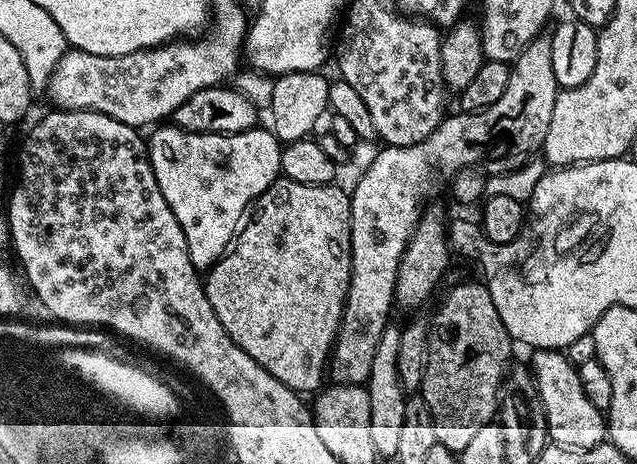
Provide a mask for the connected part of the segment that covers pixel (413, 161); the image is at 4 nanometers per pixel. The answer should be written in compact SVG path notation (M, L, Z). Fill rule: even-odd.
M544 31L538 37L534 37L527 46L519 53L511 65L511 74L509 75L509 87L505 87L505 92L501 94L501 99L497 99L497 103L487 105L480 109L477 113L465 113L462 111L455 111L455 114L444 116L443 120L439 122L439 126L431 133L427 134L426 139L416 145L388 145L380 148L380 153L372 159L367 165L367 170L359 177L359 182L356 183L355 189L350 190L351 194L351 278L349 279L349 291L345 299L345 307L341 315L341 323L339 330L335 336L335 344L329 354L329 377L336 385L362 385L366 386L369 379L369 371L373 367L373 355L377 355L377 343L381 343L381 335L386 331L389 322L392 320L391 309L395 302L395 283L397 277L397 267L401 261L401 255L405 251L405 247L409 243L409 239L415 230L415 224L419 222L419 215L424 208L425 202L429 199L426 197L431 196L437 185L434 182L435 176L438 173L444 173L447 179L460 173L462 169L469 169L472 167L482 166L482 161L487 161L486 172L491 175L511 173L524 164L530 161L542 150L543 140L545 139L545 131L549 131L549 119L553 119L553 103L559 94L559 84L553 75L553 43L551 42L551 33Z

